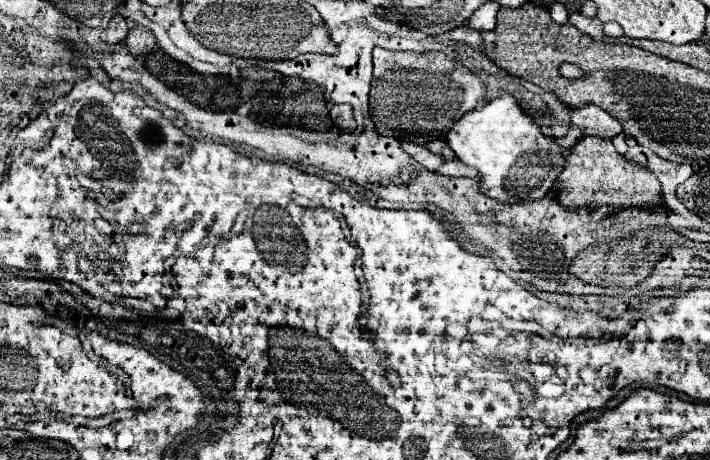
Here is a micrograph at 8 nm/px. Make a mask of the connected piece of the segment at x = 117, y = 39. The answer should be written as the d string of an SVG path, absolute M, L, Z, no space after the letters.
M114 15L108 23L108 27L102 31L102 41L106 43L122 43L128 35L128 21L122 15Z

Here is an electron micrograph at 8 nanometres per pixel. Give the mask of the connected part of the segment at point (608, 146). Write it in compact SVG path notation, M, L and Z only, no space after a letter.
M582 137L574 147L572 155L568 155L566 169L560 175L558 185L558 201L568 207L600 207L608 205L614 213L622 209L634 207L658 207L660 199L660 185L654 173L646 167L626 159L624 155L616 153L612 141L600 137Z

